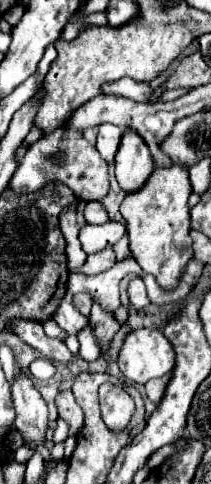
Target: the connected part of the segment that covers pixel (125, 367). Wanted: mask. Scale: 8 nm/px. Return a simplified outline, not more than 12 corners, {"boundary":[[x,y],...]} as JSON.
{"boundary":[[161,330],[125,338],[117,364],[145,384],[173,372],[175,350]]}

